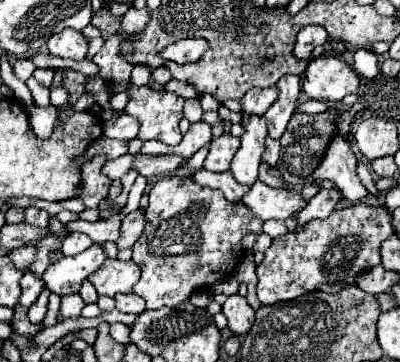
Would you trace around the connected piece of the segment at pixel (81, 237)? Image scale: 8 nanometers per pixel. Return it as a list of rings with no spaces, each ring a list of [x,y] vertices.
[[[70,233],[64,243],[62,243],[62,253],[64,255],[78,255],[84,249],[88,249],[92,245],[92,239],[84,233]]]

